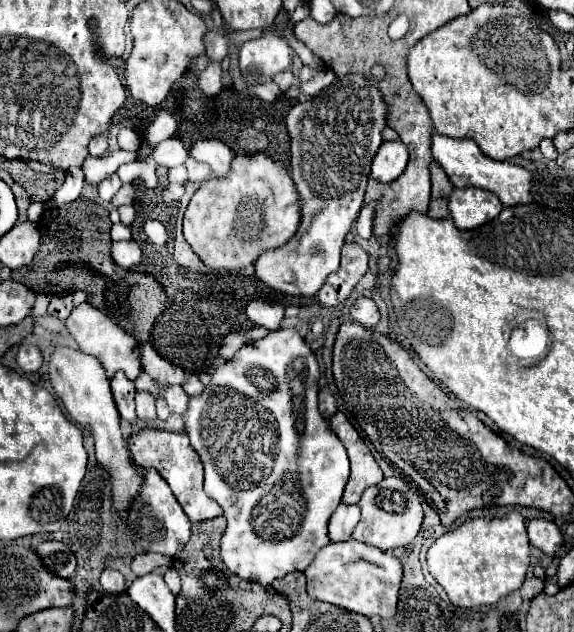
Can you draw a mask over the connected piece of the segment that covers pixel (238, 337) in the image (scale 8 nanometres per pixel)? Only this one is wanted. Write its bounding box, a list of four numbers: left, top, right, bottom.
[218,332,250,360]

